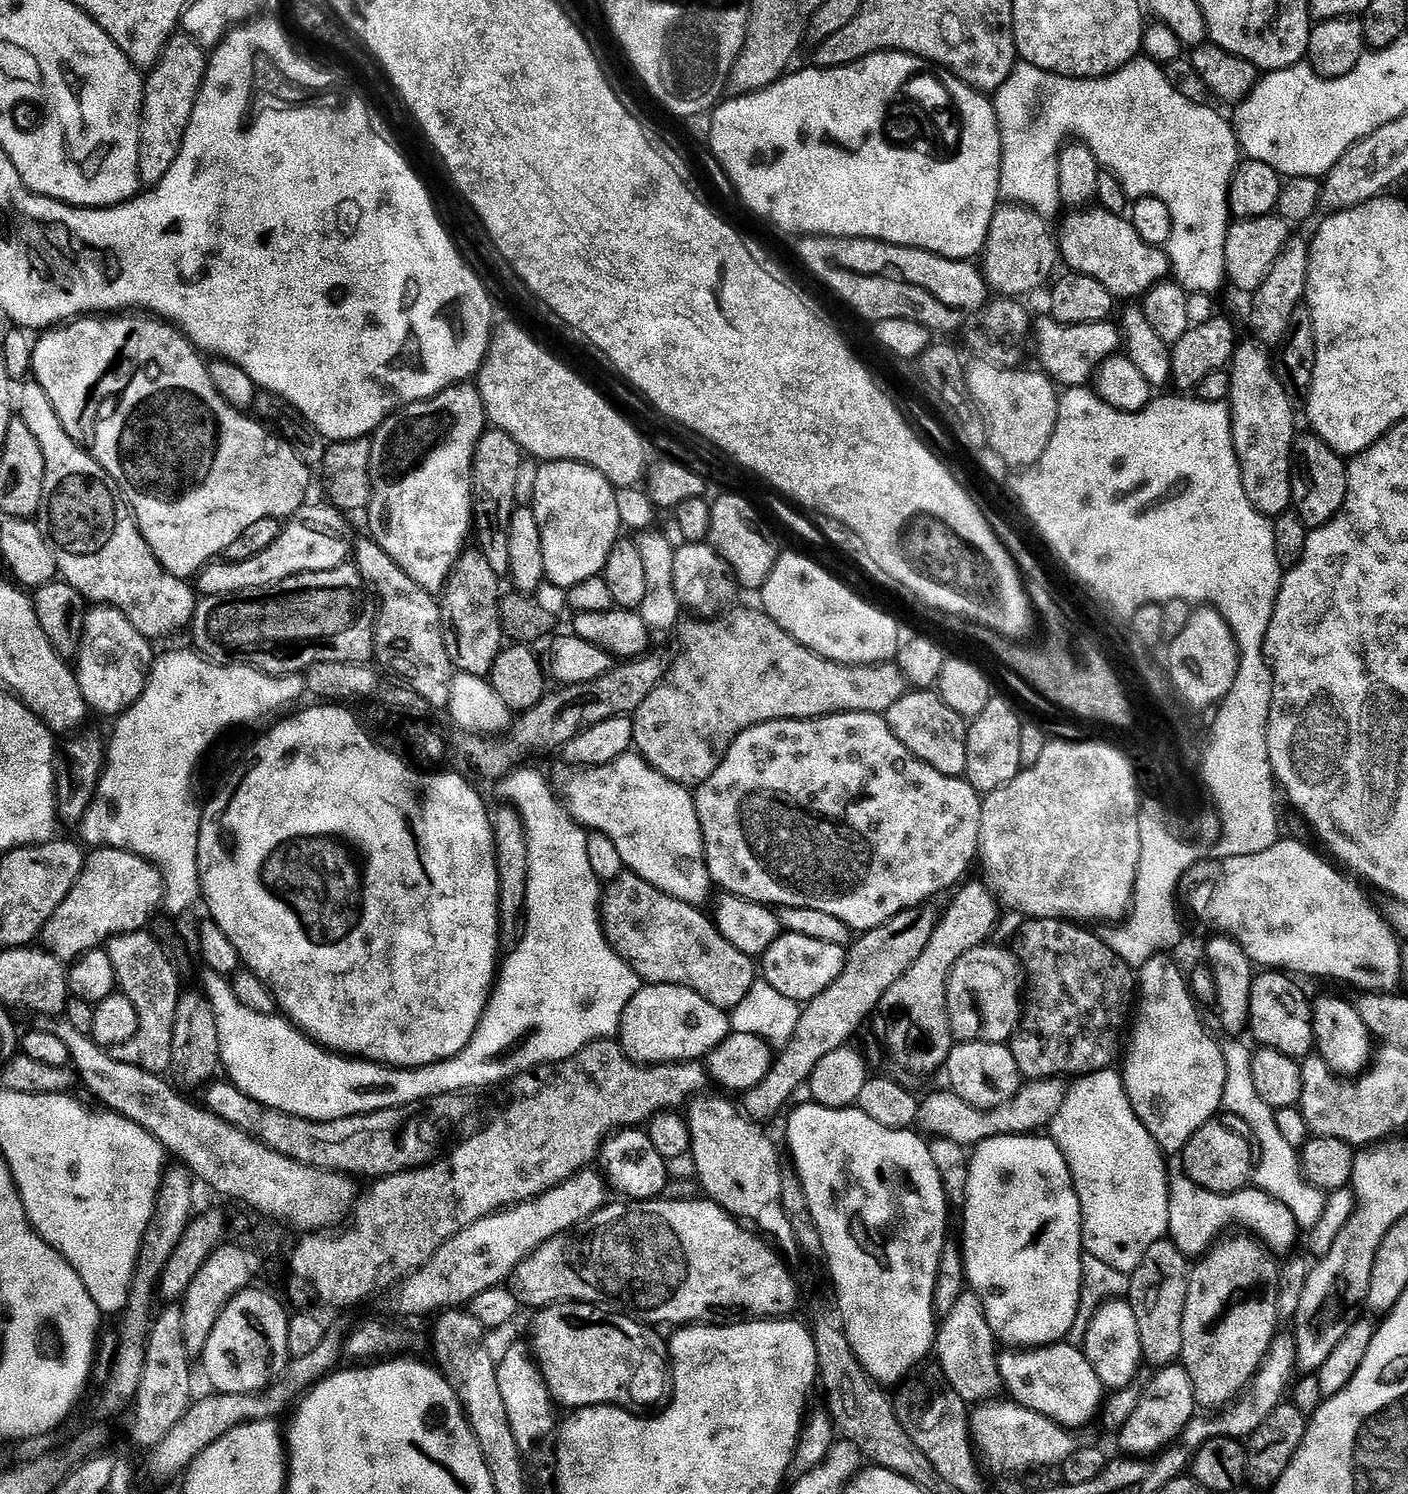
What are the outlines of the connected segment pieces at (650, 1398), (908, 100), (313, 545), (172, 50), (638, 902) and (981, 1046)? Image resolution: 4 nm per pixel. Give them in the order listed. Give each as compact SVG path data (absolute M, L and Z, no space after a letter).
M579 1302L549 1304L533 1316L536 1316L532 1320L532 1348L536 1351L534 1360L544 1377L549 1396L557 1405L565 1404L568 1410L596 1408L599 1404L640 1409L648 1408L651 1404L659 1405L669 1395L670 1348L665 1341L664 1344L660 1341L656 1333L659 1331L655 1327L645 1326L639 1319L620 1310Z
M918 58L913 73L890 100L880 132L881 140L893 151L912 152L912 155L918 155L929 163L956 164L960 153L962 109L953 77L941 74L927 60Z
M305 503L281 527L285 528L281 530L280 537L257 556L252 556L241 564L209 563L194 580L199 595L225 596L251 588L271 588L272 585L303 572L334 570L349 563L354 552L354 539L352 540L352 532L344 521L347 520L345 513L339 508L324 504Z
M180 34L164 45L160 59L147 73L144 80L144 106L140 113L138 150L138 174L145 189L155 189L162 178L170 174L170 166L174 166L178 158L196 100L200 96L200 88L204 84L204 75L208 73L208 62L205 49L187 35Z
M624 870L620 876L607 881L600 898L600 927L604 929L604 937L608 944L636 971L641 981L649 985L681 984L684 988L692 988L699 996L704 996L715 1008L731 1010L746 998L758 980L758 968L753 957L742 954L716 928L711 919L700 913L695 904L674 898L662 890L658 890L650 882L646 882L633 872Z
M965 1040L957 1043L946 1057L951 1091L964 1099L969 1106L982 1112L993 1112L1008 1105L1020 1092L1022 1077L1018 1062L1007 1043L991 1044L985 1040Z

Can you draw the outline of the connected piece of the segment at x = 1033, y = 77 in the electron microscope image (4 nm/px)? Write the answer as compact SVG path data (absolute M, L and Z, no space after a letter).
M1137 58L1131 60L1125 68L1119 68L1112 76L1104 76L1101 80L1073 80L1071 76L1056 76L1053 72L1043 72L1032 64L1017 63L1016 69L1010 74L1010 78L994 94L994 107L998 126L1000 127L1000 195L1005 201L1016 206L1031 208L1033 212L1040 213L1045 218L1052 218L1056 211L1061 211L1060 187L1058 186L1058 166L1060 154L1069 138L1075 138L1079 143L1085 144L1096 155L1097 160L1107 171L1115 174L1120 179L1120 185L1126 190L1126 194L1133 201L1138 201L1144 196L1153 196L1166 206L1170 206L1172 215L1172 233L1166 245L1166 251L1171 269L1176 272L1175 279L1181 288L1189 294L1195 292L1216 292L1223 284L1226 284L1226 269L1224 267L1224 243L1228 237L1230 227L1230 209L1228 206L1228 190L1232 187L1232 177L1235 176L1238 165L1242 160L1242 148L1236 139L1236 129L1228 124L1215 112L1204 104L1190 102L1190 98L1182 98L1178 90L1170 86L1163 67L1154 60Z

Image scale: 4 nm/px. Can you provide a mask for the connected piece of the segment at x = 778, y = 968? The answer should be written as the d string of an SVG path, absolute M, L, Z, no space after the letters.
M785 931L764 951L762 980L763 983L774 986L778 994L786 994L786 998L807 1002L825 992L842 975L845 959L845 949L830 942L818 942L814 938L806 938L797 932Z

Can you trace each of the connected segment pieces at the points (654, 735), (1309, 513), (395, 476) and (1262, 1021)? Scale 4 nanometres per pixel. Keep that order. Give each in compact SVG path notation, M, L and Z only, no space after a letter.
M759 607L756 608L740 608L736 613L728 610L711 618L696 618L698 620L686 620L684 618L677 623L674 629L676 640L680 643L680 653L677 654L676 661L673 664L667 665L664 678L658 687L649 694L646 702L642 702L642 706L638 706L638 710L631 717L632 742L635 751L648 765L659 770L666 778L670 778L670 782L685 786L705 784L714 774L714 770L718 770L718 766L724 761L724 755L728 753L728 747L731 746L732 741L741 736L748 728L765 724L771 720L810 720L814 716L826 716L830 712L879 712L887 714L890 706L894 706L894 702L898 702L898 698L902 698L905 694L906 681L895 662L861 664L859 666L837 664L834 660L819 656L817 652L813 652L805 644L799 644L789 632L782 630L782 626L778 626L774 622L774 618L770 618L767 612Z
M1297 435L1292 446L1292 503L1304 527L1311 530L1326 526L1338 515L1348 493L1348 465L1322 437Z
M461 382L452 385L451 388L443 388L428 397L427 400L415 400L413 404L405 404L403 408L395 411L376 429L371 437L372 453L370 454L370 478L372 479L372 500L366 509L368 516L368 528L372 531L371 539L405 574L414 578L418 586L422 586L430 593L436 594L447 585L448 577L451 576L453 568L456 566L458 557L465 551L464 539L469 539L470 529L474 524L474 505L472 502L472 459L476 443L480 441L480 436L486 430L486 417L484 415L484 403L480 397L480 389L475 383Z
M1264 970L1253 979L1250 990L1250 1033L1257 1045L1273 1048L1287 1056L1307 1058L1313 1055L1316 1032L1312 1028L1313 1005L1304 992L1280 970Z

